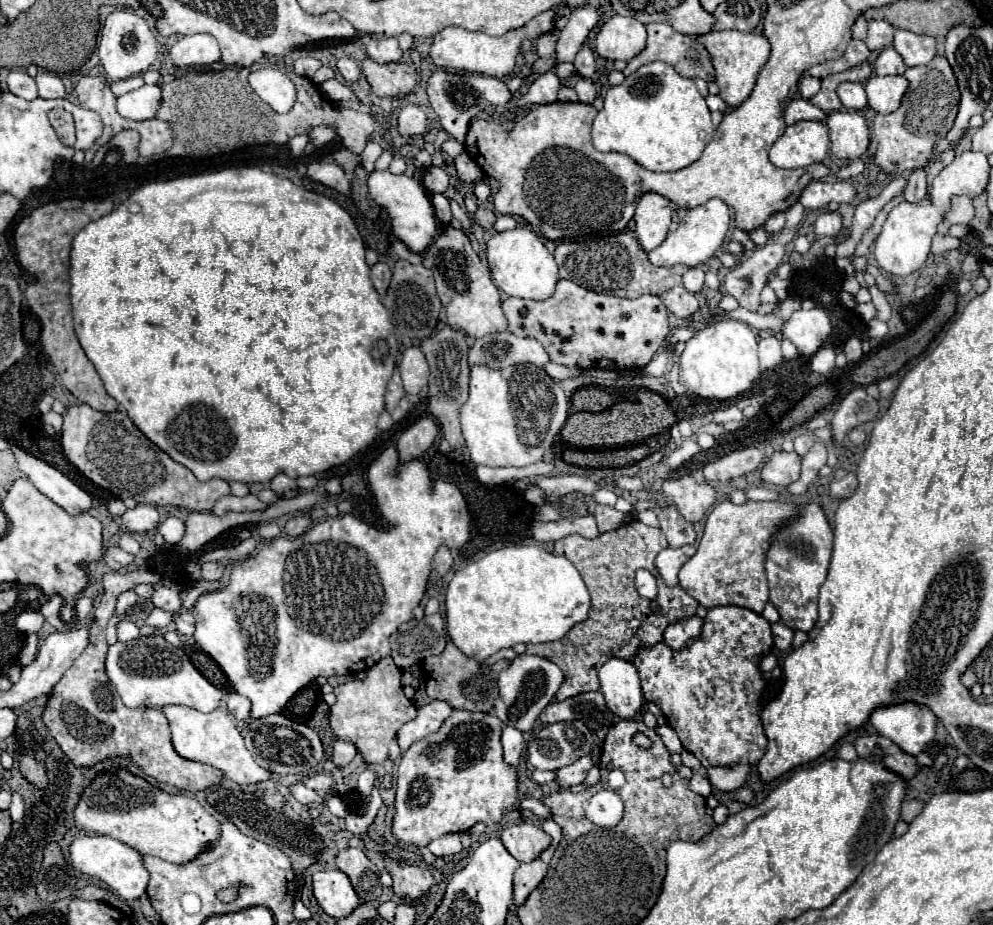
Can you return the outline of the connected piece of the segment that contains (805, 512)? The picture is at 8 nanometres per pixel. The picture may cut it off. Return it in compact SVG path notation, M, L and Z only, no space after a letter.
M817 503L797 507L797 513L787 519L769 541L765 553L765 571L771 591L771 603L779 613L779 623L789 629L809 631L817 621L817 595L827 577L827 567L833 551L833 529L825 511Z

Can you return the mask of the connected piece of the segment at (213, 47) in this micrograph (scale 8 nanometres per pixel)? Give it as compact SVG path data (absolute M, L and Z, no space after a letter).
M195 33L179 39L171 49L169 57L175 67L197 67L211 65L221 59L219 43L209 33Z

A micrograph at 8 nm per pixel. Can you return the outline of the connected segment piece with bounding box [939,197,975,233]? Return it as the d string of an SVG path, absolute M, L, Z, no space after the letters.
M967 197L951 199L951 209L947 211L945 223L939 227L939 233L945 233L945 229L949 229L955 223L965 223L965 225L971 223L973 215L975 215L975 209L973 209L971 199L967 199Z

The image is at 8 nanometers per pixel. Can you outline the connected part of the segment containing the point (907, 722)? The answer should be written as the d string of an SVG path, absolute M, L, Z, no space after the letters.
M915 703L879 707L871 713L871 725L909 755L919 755L935 735L937 719Z

